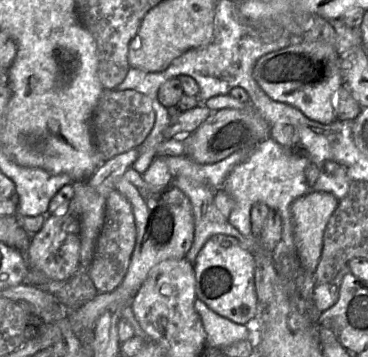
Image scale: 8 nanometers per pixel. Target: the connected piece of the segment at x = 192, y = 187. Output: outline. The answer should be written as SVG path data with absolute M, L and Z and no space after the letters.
M172 176L172 184L180 188L188 197L194 221L194 237L185 258L193 265L199 252L213 235L226 235L236 238L241 246L256 252L257 238L244 236L234 228L217 210L214 204L214 190L201 183L192 182L185 176Z

